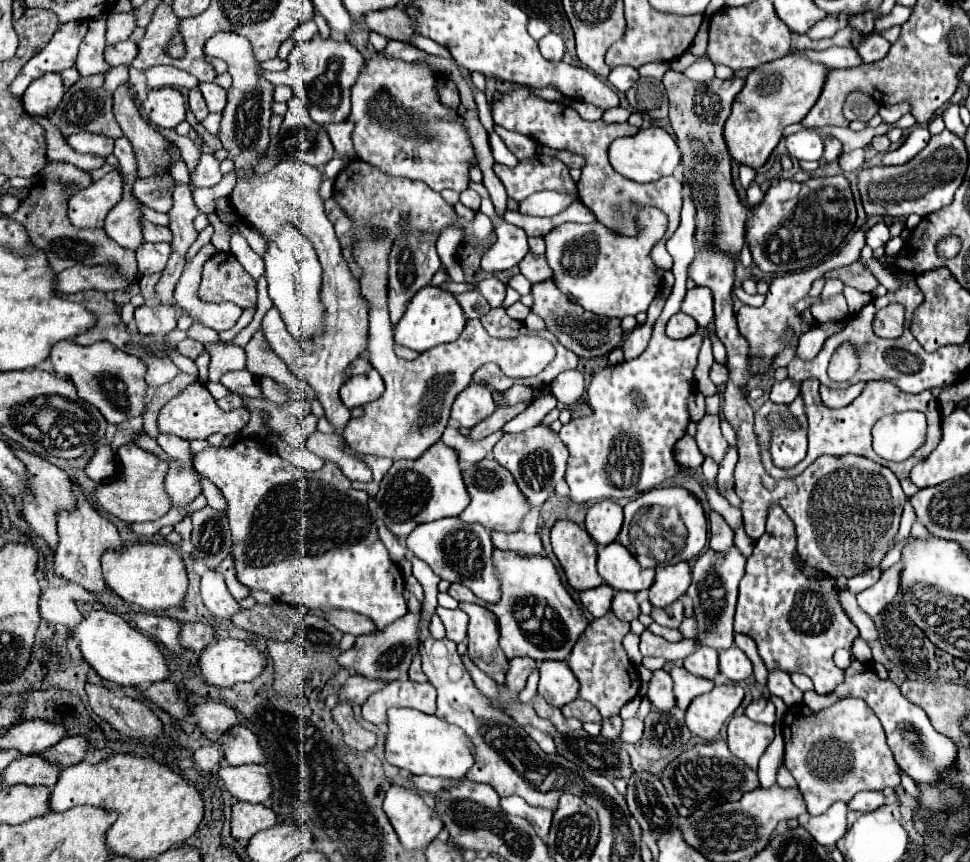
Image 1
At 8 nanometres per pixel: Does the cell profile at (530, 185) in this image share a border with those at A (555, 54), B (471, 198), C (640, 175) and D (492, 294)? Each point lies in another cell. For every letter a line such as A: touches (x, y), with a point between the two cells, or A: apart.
A: apart
B: apart
C: apart
D: apart

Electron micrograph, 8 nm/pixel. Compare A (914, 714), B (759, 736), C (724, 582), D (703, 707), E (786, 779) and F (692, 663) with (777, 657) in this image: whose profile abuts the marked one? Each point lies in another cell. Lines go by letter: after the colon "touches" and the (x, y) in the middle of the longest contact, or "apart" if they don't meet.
A: touches (834, 689)
B: apart
C: touches (737, 595)
D: apart
E: apart
F: apart

